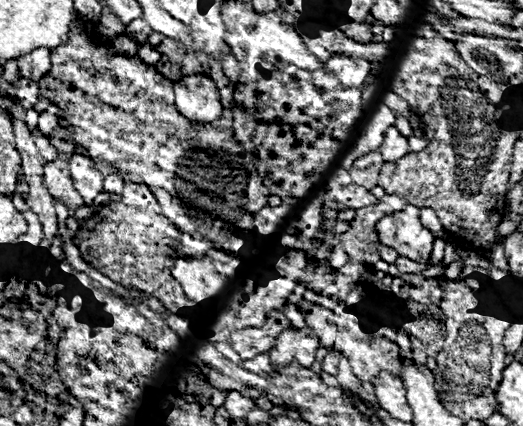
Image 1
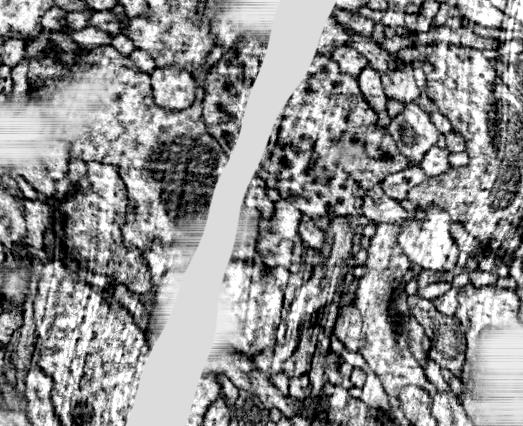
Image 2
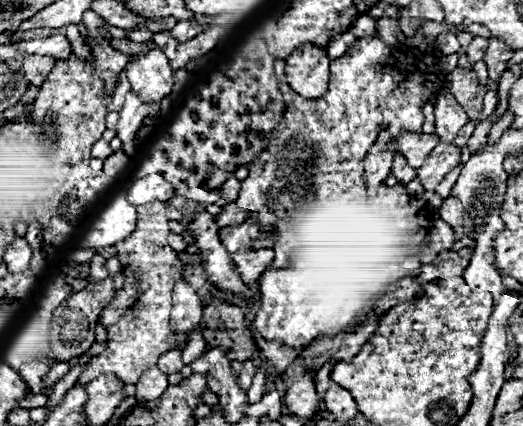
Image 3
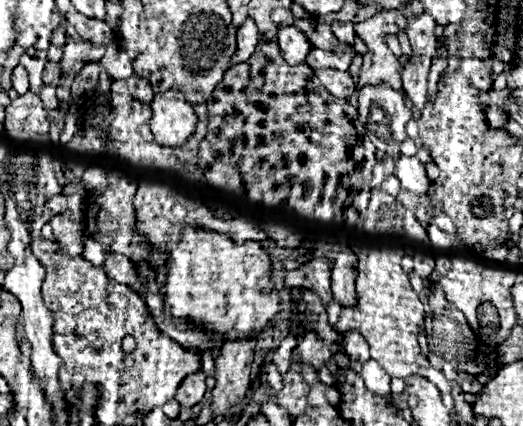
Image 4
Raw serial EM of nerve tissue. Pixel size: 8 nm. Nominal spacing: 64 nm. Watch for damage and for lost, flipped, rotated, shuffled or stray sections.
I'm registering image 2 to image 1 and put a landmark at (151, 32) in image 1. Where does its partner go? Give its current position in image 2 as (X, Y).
(130, 21)

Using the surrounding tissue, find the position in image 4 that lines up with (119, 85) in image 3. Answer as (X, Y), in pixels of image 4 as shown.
(405, 88)

